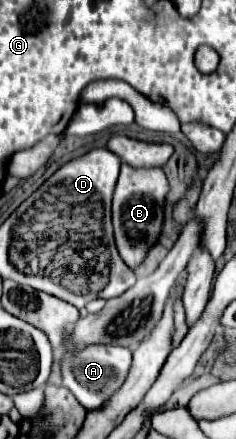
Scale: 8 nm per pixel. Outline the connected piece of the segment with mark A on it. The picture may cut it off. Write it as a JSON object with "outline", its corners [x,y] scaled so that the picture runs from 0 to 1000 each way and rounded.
{"outline":[[[496,786],[352,790],[343,800],[326,800],[326,809],[258,804],[250,818],[258,818],[267,877],[318,900],[318,909],[369,936],[436,927],[436,918],[513,882],[555,836],[555,800],[538,790],[496,790]]]}

